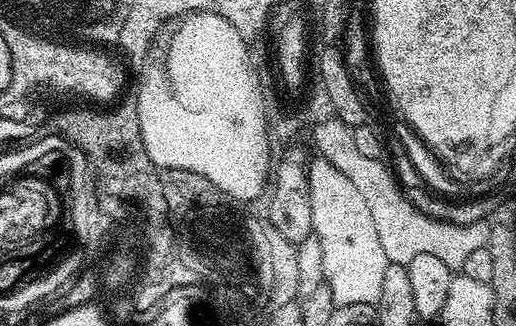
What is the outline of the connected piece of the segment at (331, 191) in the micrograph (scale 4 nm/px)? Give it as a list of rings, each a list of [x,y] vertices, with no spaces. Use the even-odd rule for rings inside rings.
[[[316,158],[309,163],[310,202],[314,210],[312,230],[322,244],[323,283],[328,284],[336,306],[341,304],[375,305],[382,294],[382,278],[389,264],[378,242],[369,207],[354,183],[330,162]]]

